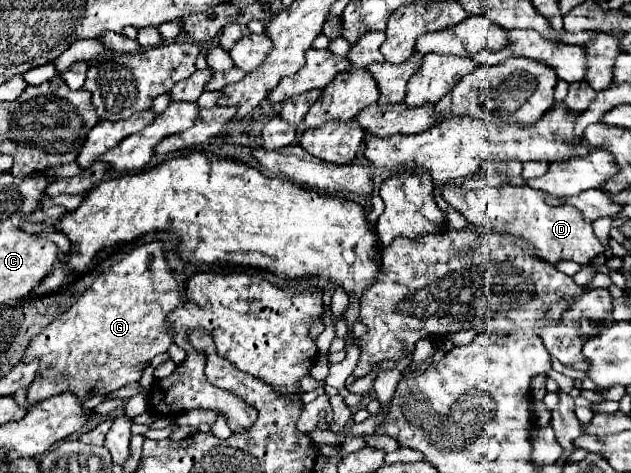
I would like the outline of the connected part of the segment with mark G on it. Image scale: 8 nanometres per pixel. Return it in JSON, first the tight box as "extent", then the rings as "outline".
{"extent":[20,241,182,403],"outline":[[[160,241],[132,247],[118,263],[104,269],[94,283],[78,297],[78,301],[54,319],[42,333],[38,333],[26,347],[20,363],[30,363],[38,359],[38,371],[26,397],[30,403],[40,403],[52,395],[70,391],[80,401],[86,401],[94,395],[112,393],[128,383],[134,383],[142,377],[144,365],[154,359],[158,353],[166,353],[172,345],[172,335],[166,331],[166,315],[174,311],[182,301],[182,289],[178,283],[178,273],[166,269],[166,259]]]}

